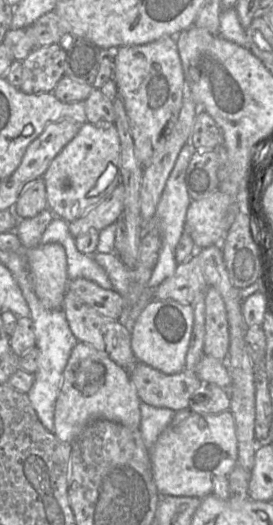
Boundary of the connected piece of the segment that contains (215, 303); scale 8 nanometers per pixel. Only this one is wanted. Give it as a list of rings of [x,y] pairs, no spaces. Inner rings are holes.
[[[208,287],[205,293],[204,355],[223,361],[229,346],[229,324],[224,300],[214,287]]]

